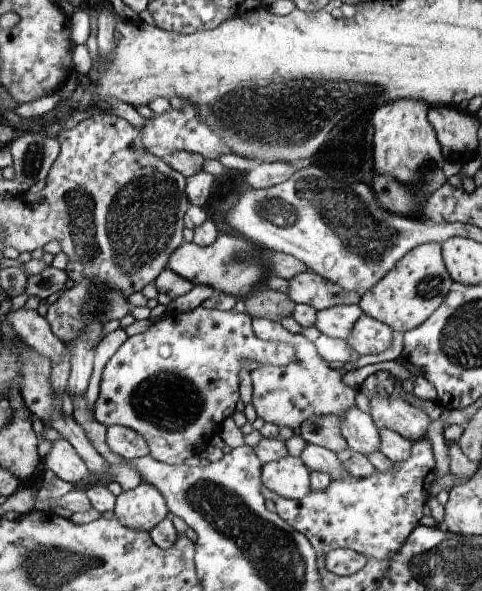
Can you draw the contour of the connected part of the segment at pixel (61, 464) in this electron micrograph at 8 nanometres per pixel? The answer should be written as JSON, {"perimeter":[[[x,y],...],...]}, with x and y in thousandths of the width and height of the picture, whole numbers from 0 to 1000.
{"perimeter":[[[133,743],[110,746],[106,765],[93,773],[93,788],[114,799],[127,812],[147,819],[172,817],[187,797],[166,766]]]}

